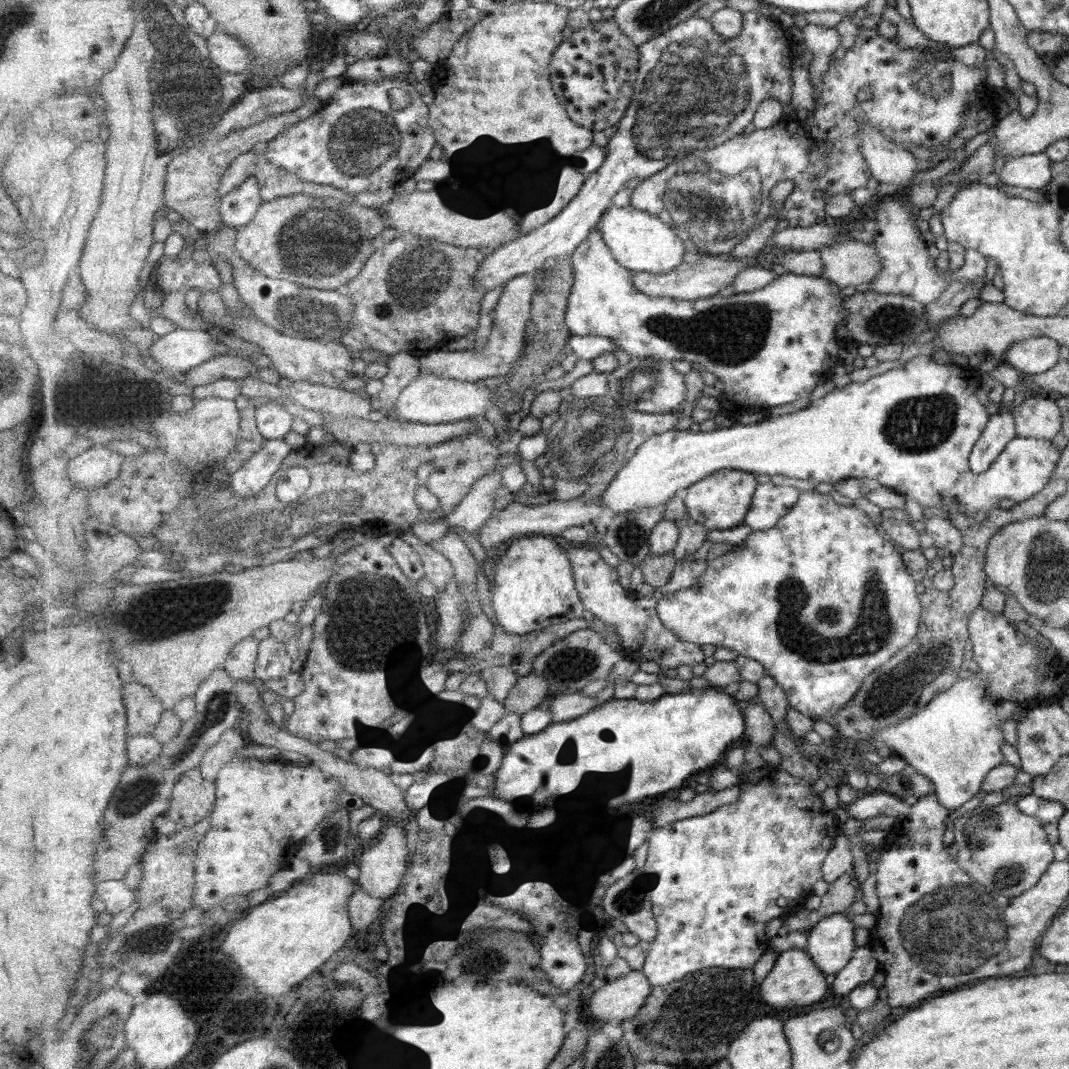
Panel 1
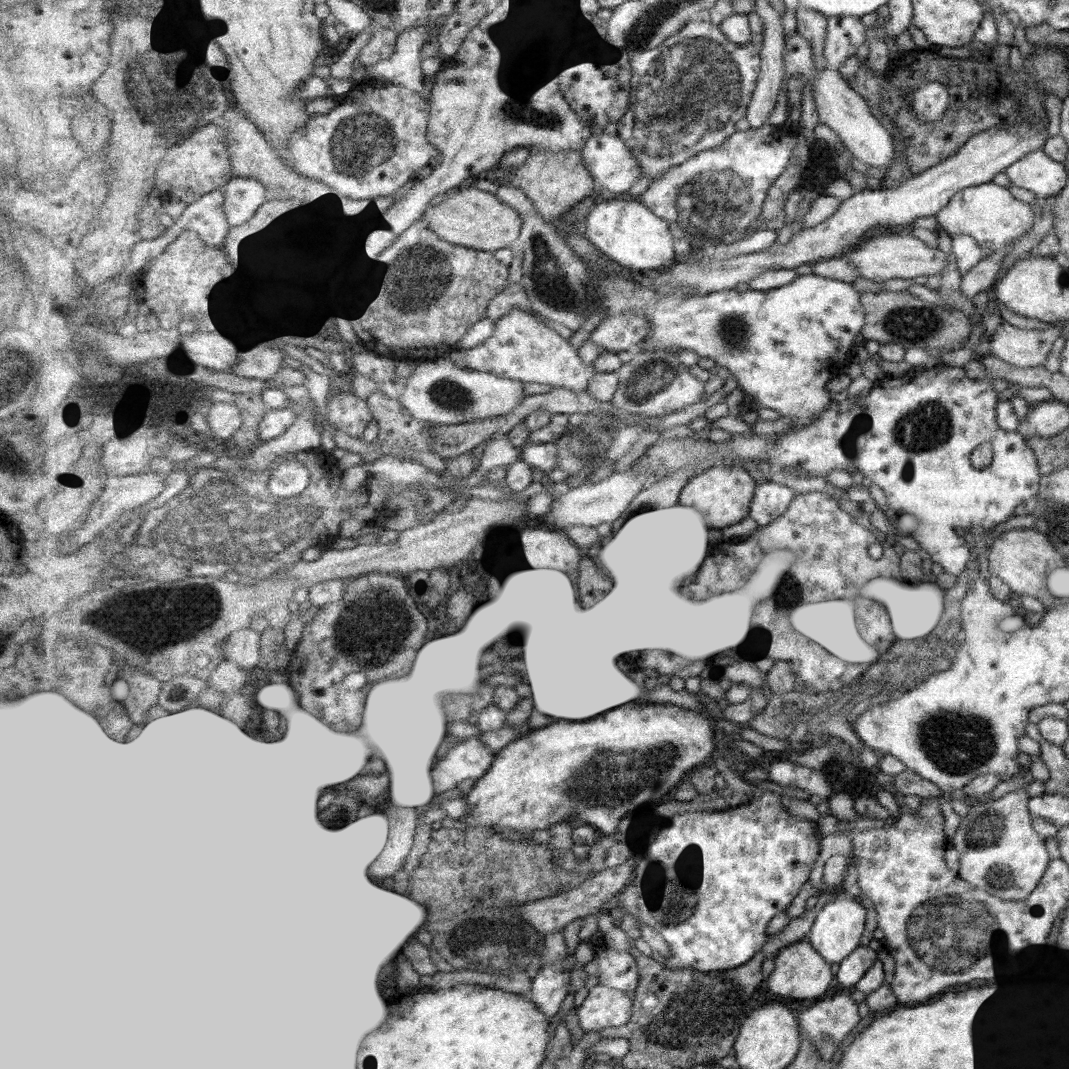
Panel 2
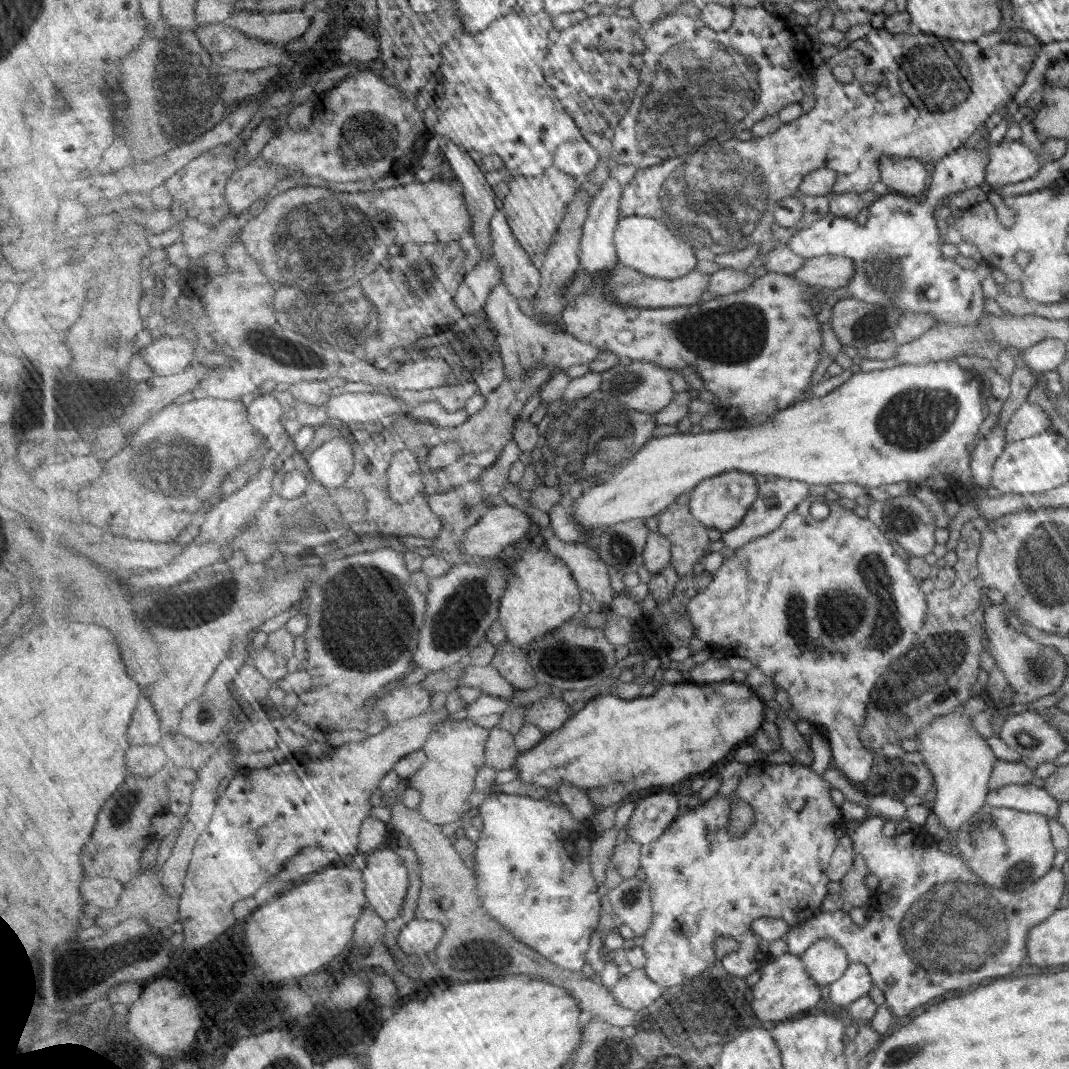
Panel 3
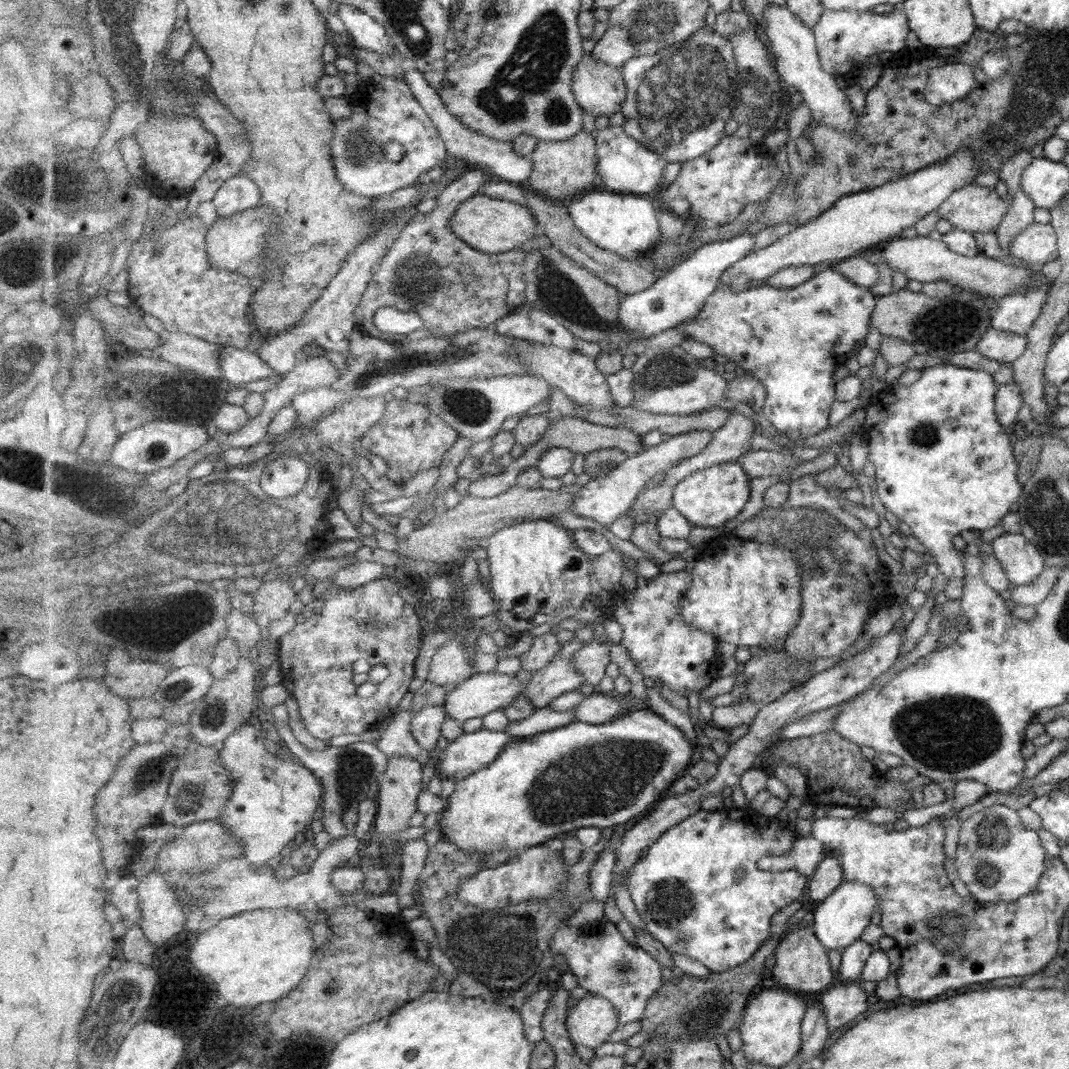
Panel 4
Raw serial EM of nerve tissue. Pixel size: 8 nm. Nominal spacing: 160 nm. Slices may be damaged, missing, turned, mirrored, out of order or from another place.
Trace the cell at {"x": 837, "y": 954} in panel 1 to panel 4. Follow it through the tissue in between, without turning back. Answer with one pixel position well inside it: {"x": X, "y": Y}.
{"x": 840, "y": 921}

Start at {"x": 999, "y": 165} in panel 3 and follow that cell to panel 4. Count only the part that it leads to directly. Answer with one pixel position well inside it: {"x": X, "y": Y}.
{"x": 1045, "y": 182}

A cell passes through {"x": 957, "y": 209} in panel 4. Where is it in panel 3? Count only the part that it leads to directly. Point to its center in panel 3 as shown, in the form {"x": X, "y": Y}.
{"x": 1042, "y": 219}

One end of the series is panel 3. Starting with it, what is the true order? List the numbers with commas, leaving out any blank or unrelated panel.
3, 1, 2, 4

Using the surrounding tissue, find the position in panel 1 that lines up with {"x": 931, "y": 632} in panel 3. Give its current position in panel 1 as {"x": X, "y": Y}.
{"x": 931, "y": 632}

